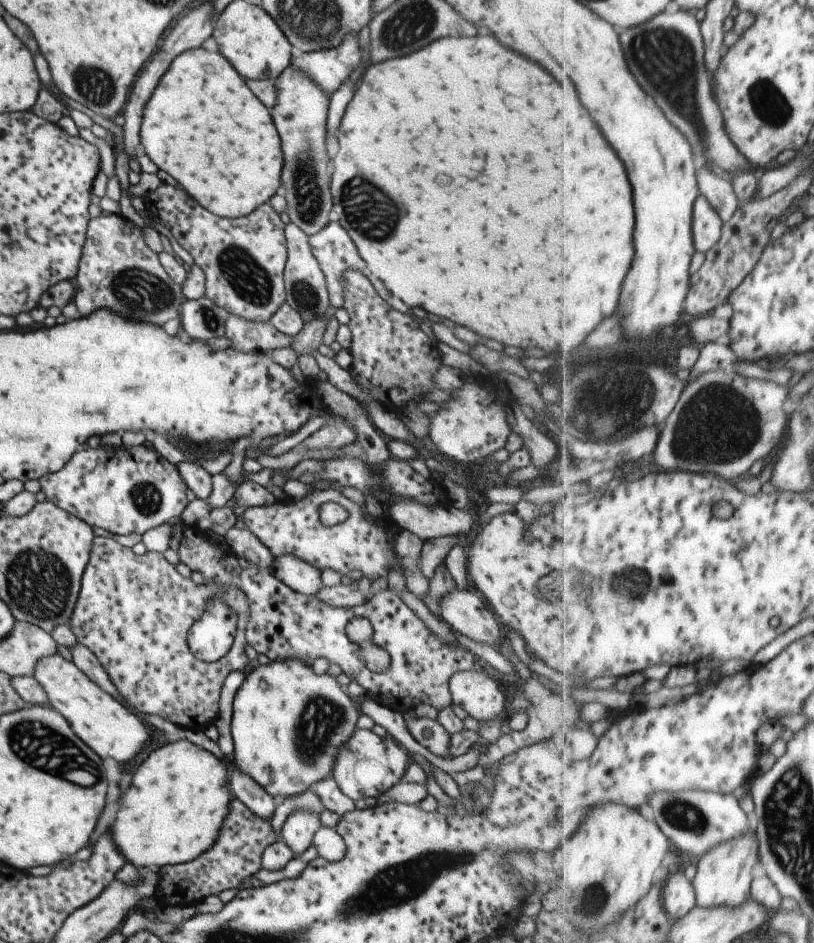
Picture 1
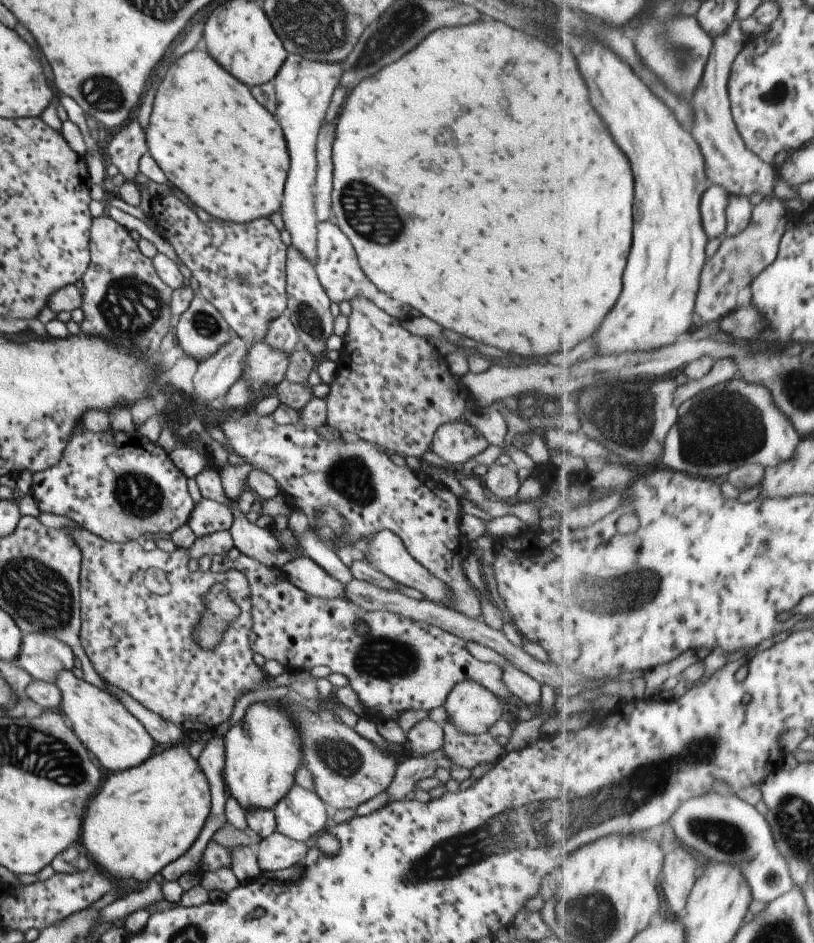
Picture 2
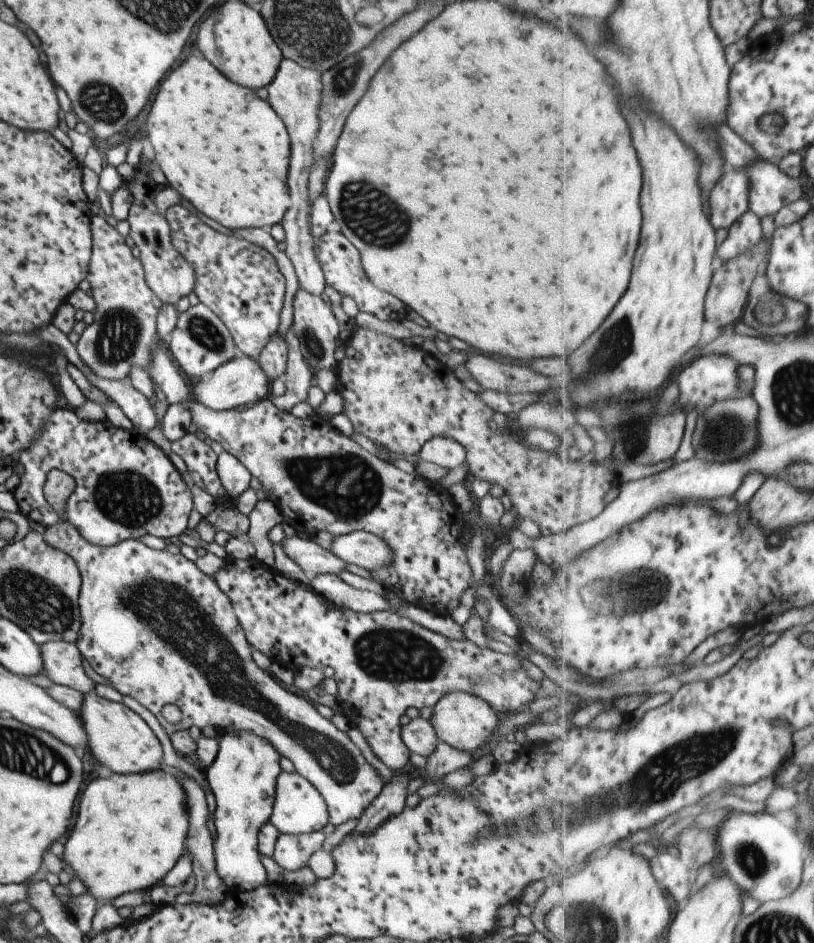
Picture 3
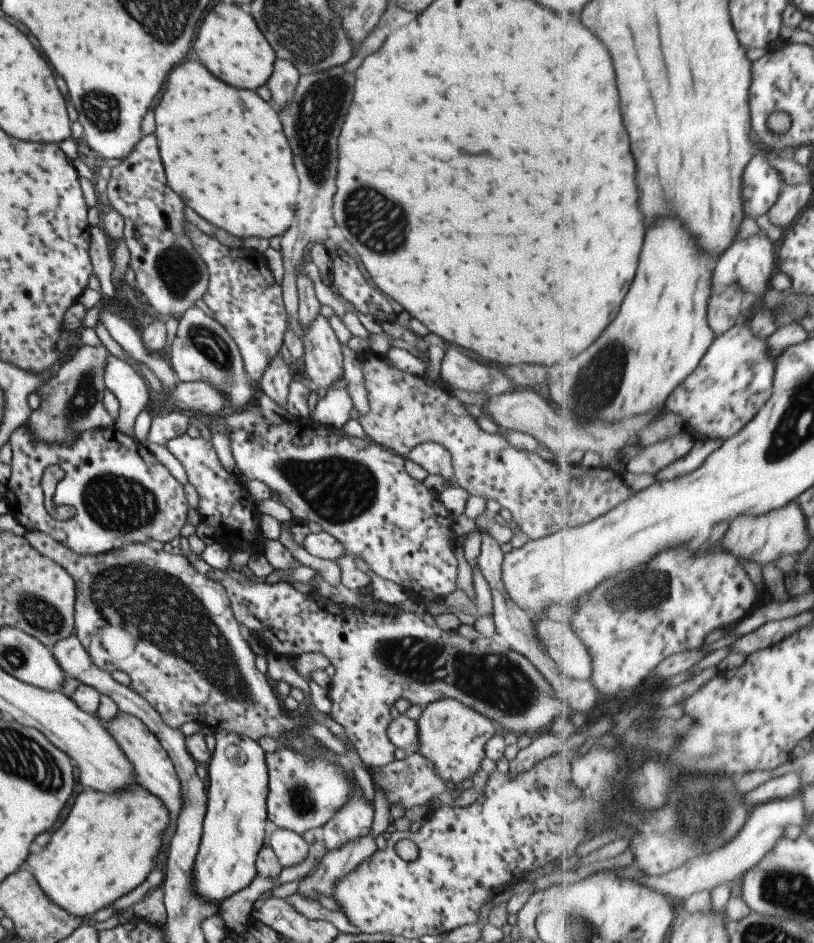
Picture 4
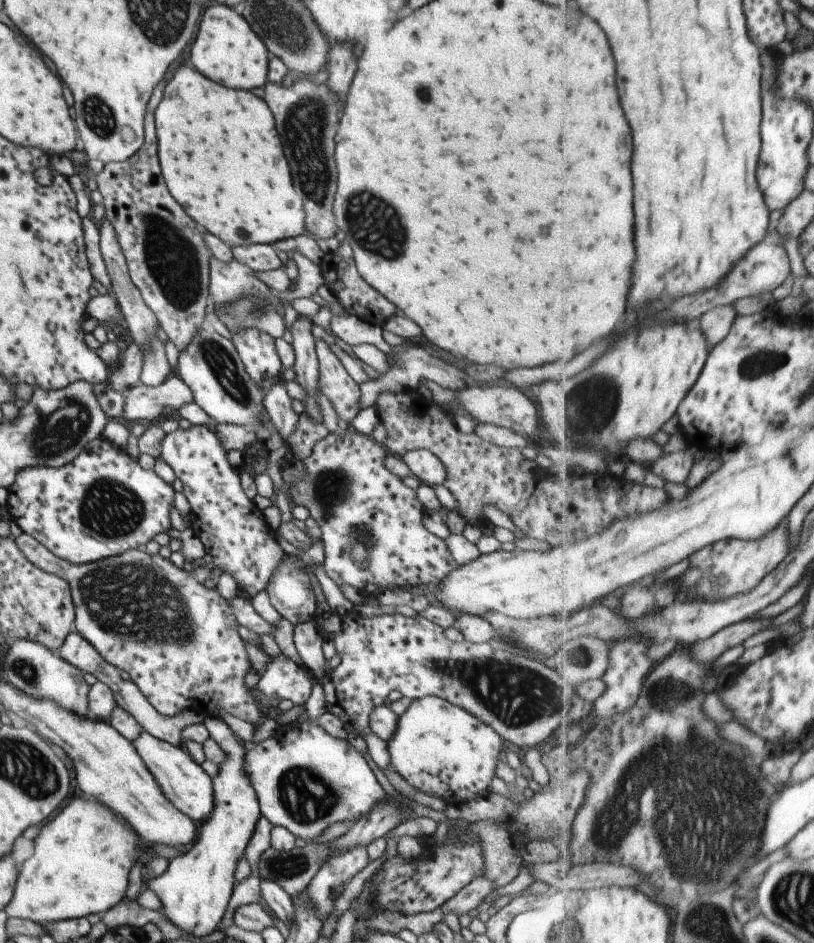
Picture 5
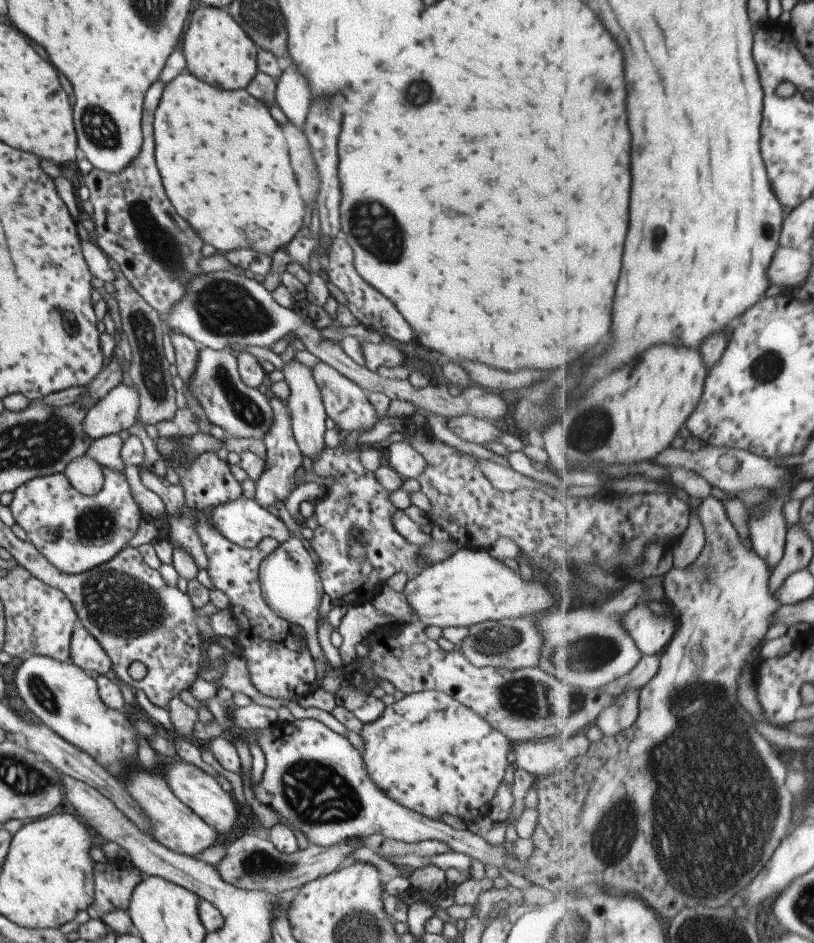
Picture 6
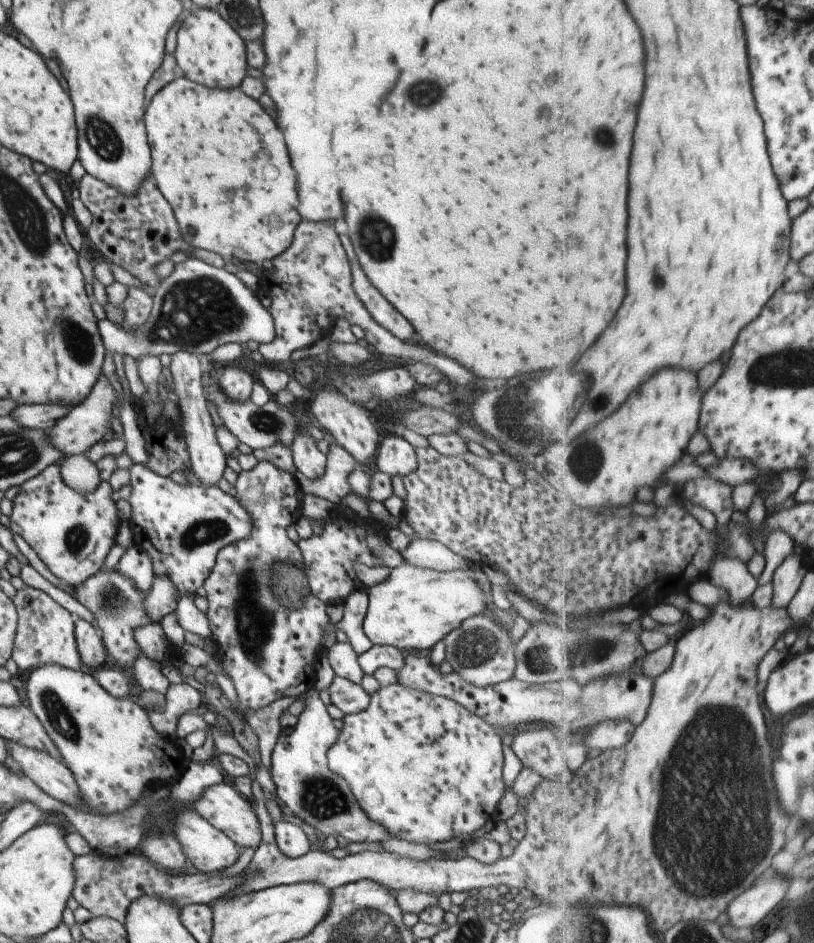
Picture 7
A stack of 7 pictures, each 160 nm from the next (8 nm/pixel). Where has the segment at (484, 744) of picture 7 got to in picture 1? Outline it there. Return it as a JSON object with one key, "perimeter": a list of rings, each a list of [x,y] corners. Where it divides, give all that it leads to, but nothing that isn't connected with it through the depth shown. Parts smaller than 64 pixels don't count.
{"perimeter":[[[485,671],[454,672],[447,682],[451,704],[459,704],[468,716],[477,721],[495,718],[504,710],[503,694]]]}

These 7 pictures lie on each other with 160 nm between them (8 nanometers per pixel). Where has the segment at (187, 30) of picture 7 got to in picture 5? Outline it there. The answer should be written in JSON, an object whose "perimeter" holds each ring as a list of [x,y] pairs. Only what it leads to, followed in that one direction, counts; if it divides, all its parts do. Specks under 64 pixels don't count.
{"perimeter":[[[210,1],[203,9],[195,39],[189,46],[191,66],[205,78],[233,90],[253,91],[267,82],[269,52],[238,9]]]}

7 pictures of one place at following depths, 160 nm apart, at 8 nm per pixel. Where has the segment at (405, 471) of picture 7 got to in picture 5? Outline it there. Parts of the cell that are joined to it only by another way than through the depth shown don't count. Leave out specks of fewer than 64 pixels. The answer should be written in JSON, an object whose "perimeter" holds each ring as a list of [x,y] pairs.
{"perimeter":[[[411,449],[401,455],[401,460],[422,484],[441,485],[446,479],[446,470],[430,450]]]}

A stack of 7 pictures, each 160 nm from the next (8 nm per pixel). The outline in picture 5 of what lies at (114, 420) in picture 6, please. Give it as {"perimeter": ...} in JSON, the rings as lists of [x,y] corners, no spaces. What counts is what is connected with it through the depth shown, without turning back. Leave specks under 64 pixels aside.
{"perimeter":[[[174,373],[156,387],[138,382],[125,390],[121,420],[128,425],[135,422],[152,423],[160,420],[166,409],[177,410],[194,403],[189,387]]]}

